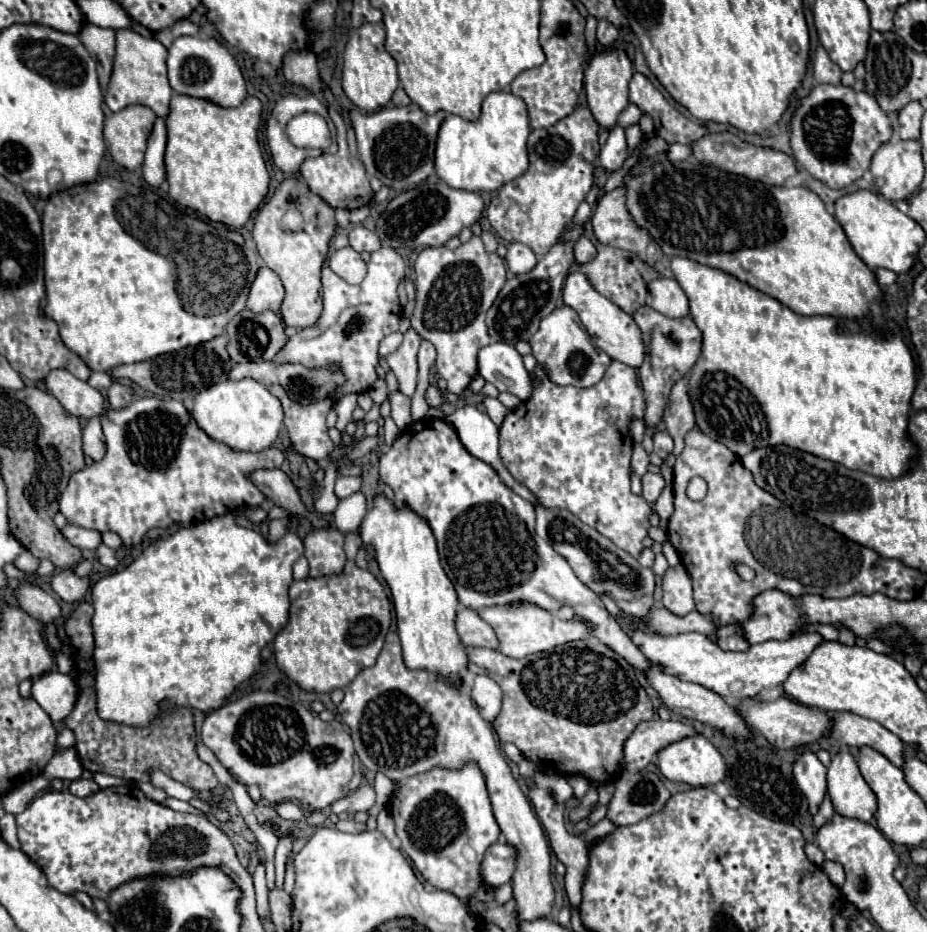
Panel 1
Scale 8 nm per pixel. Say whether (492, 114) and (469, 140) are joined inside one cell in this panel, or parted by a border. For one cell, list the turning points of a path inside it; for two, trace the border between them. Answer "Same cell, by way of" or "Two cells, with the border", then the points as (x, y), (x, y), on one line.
Same cell, by way of (483, 129)

